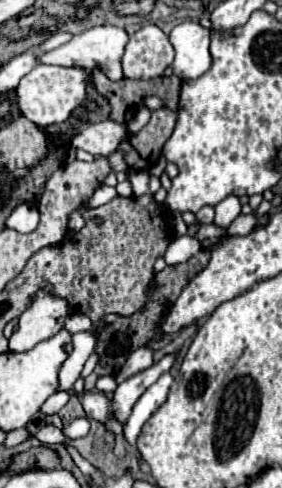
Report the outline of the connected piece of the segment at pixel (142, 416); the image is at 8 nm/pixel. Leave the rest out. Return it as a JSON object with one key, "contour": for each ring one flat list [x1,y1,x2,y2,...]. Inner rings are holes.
{"contour":[[164,372,140,398,138,402,134,404,126,424,124,424,124,438,126,442,135,449,137,457,140,458,140,454,137,450,137,438,142,430,142,426,148,422,148,418,166,402,168,398,168,390,172,386,174,378,170,372]]}

